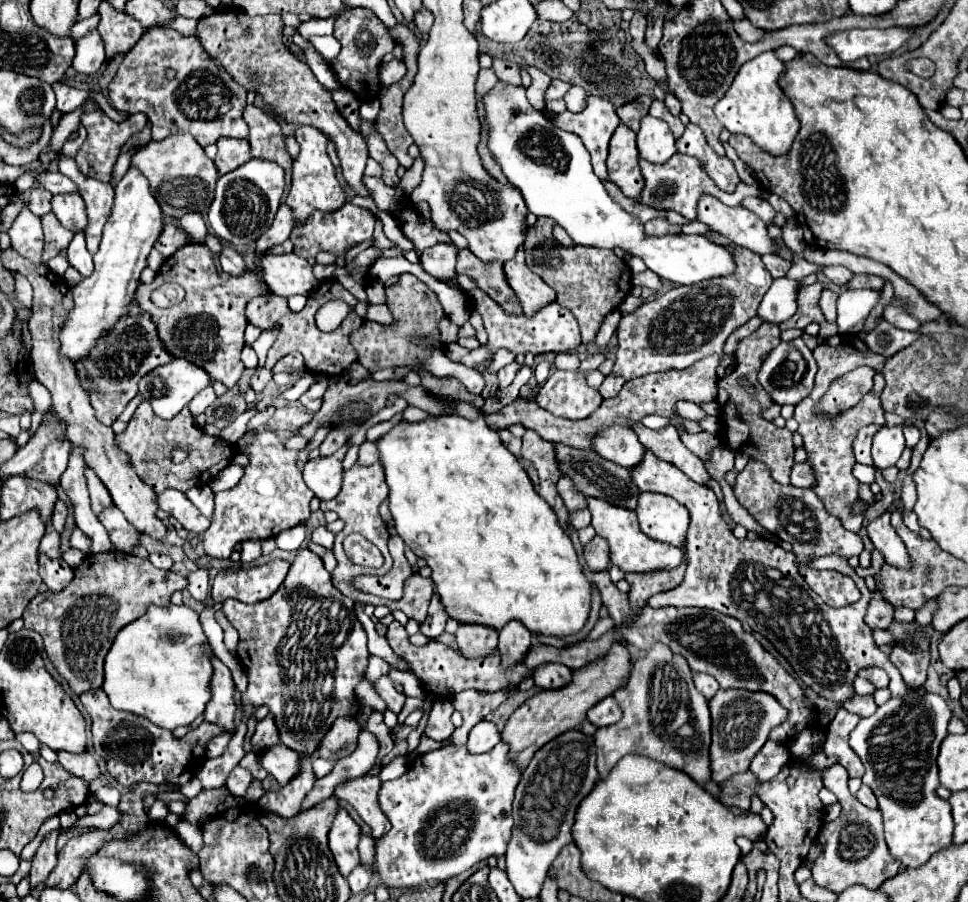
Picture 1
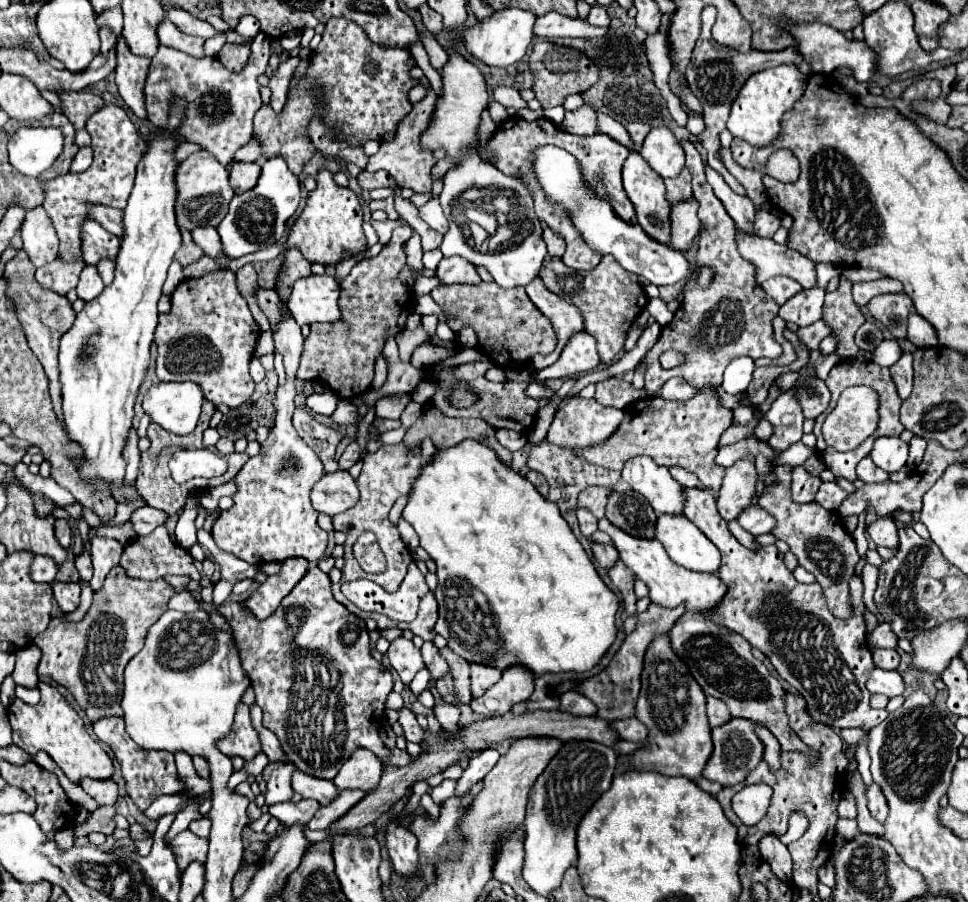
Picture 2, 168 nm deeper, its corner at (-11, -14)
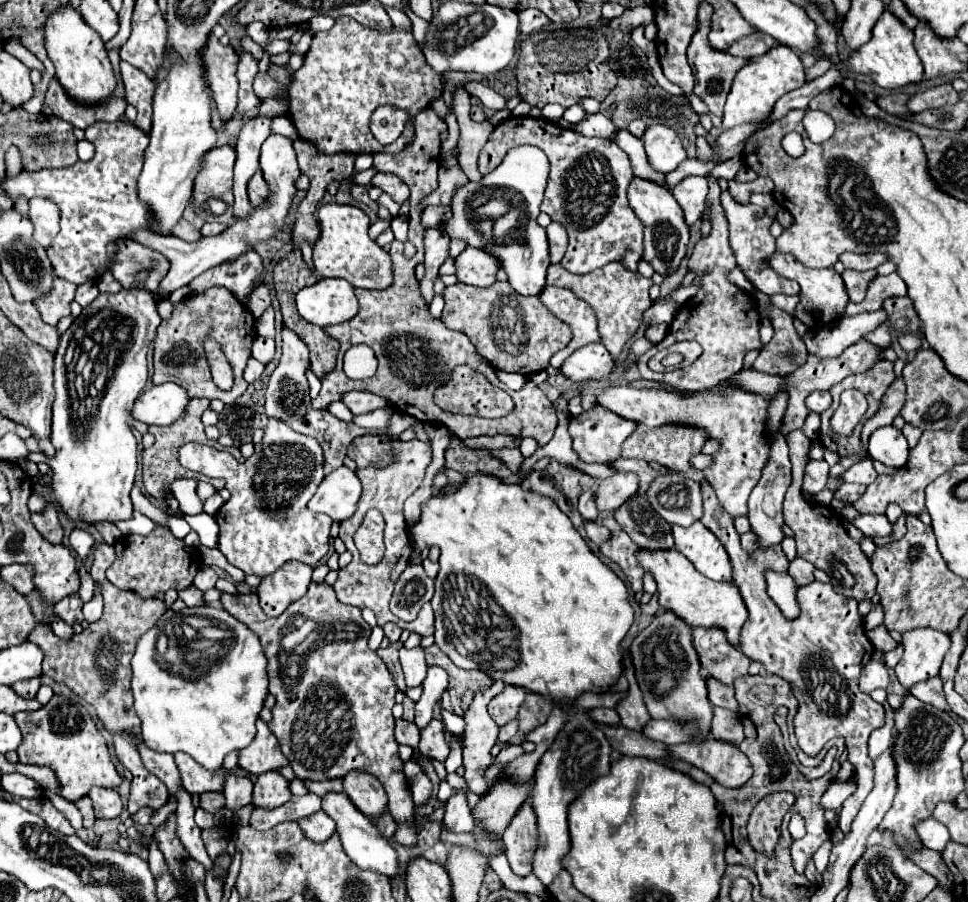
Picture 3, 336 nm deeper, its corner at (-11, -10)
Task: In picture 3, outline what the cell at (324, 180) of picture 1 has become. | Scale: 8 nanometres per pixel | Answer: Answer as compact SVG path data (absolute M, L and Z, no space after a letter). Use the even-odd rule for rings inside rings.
M321 203L317 209L317 221L321 227L321 237L313 245L313 263L319 277L343 277L353 287L363 287L363 289L389 287L393 279L389 253L383 251L367 235L369 217L361 209L357 209L355 205Z

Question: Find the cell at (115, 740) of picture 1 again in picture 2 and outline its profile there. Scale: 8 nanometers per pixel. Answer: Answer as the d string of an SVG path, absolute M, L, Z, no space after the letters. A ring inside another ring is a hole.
M121 717L99 719L97 723L93 723L93 731L103 743L107 743L113 749L115 759L121 763L121 771L127 781L127 793L141 811L145 811L159 795L177 795L181 791L181 781L177 779L173 753L147 751L143 747L137 747L137 743L129 739L129 733L125 731L125 721Z

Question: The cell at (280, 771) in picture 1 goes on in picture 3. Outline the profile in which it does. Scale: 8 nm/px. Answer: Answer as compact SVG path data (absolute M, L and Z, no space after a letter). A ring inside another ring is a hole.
M335 791L325 793L323 807L325 807L325 813L337 821L337 833L339 833L339 839L343 843L343 849L359 869L377 871L377 873L383 873L387 877L397 875L399 869L397 869L395 849L389 845L387 839L383 839L379 835L379 831L373 827L373 823L365 815L361 815L361 811L357 811L357 807L353 807L353 803L349 803L349 797L345 793L335 793Z

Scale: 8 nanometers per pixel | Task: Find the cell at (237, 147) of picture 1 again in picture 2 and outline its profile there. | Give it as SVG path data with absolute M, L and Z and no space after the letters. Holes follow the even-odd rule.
M237 163L237 165L233 165L233 169L229 173L229 181L231 181L233 191L237 195L251 191L257 185L259 171L261 171L259 163Z

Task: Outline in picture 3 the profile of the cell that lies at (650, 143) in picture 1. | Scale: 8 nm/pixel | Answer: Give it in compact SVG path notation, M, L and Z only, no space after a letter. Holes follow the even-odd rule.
M649 125L643 135L649 163L655 171L667 175L687 157L679 135L667 125Z

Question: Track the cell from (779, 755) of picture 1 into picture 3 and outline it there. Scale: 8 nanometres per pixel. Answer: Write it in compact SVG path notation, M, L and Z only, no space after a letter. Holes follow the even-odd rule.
M713 679L707 681L707 689L709 689L709 701L717 707L725 707L733 713L737 713L737 699L735 699L735 689L727 687L723 683L713 683Z

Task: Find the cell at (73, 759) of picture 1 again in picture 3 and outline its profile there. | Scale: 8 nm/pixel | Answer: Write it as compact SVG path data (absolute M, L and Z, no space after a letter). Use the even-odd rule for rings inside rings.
M93 787L89 791L89 797L93 801L97 819L111 819L111 817L117 817L123 813L123 803L121 803L119 793L115 789Z

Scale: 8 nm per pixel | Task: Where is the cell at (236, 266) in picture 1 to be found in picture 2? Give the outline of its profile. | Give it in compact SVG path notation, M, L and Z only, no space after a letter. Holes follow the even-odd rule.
M257 289L257 303L261 307L261 311L269 317L271 321L271 327L275 327L277 323L283 321L283 315L289 313L281 307L281 301L277 297L275 291L269 291L269 289Z

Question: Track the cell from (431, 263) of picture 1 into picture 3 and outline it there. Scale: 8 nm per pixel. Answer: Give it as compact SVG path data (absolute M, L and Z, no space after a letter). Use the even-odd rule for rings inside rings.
M465 249L455 259L457 281L473 285L473 287L493 285L497 269L499 269L497 259L493 259L491 255L485 255L485 251L477 251L477 249Z

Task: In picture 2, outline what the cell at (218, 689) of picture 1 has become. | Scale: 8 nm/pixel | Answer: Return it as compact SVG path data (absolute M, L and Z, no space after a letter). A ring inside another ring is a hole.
M239 705L237 715L235 715L235 723L233 723L233 731L225 739L221 739L217 743L217 747L229 757L241 757L245 761L253 759L255 755L259 755L263 751L261 741L259 741L259 733L251 725L247 705Z

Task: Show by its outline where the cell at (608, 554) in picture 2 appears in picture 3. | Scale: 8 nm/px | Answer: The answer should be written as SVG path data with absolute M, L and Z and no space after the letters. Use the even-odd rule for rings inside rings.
M585 521L585 531L587 531L587 537L589 537L595 545L599 545L599 547L611 539L609 529L603 527L601 523L589 523L589 521Z

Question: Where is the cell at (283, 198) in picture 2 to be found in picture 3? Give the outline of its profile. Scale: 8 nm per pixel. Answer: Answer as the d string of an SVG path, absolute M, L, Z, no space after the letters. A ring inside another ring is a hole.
M269 135L261 147L261 157L259 157L259 165L261 165L261 171L263 171L263 177L267 179L267 187L269 187L269 195L267 199L259 205L259 207L253 207L245 217L239 217L233 225L229 225L223 233L215 235L215 237L203 237L195 243L187 243L179 237L163 237L163 235L155 235L151 231L143 231L143 229L137 229L131 239L145 245L145 247L151 247L159 253L163 253L169 261L171 261L171 269L167 273L167 277L163 279L161 283L161 289L155 293L157 299L161 297L167 297L171 291L183 287L183 285L189 285L191 279L195 279L197 275L201 275L203 271L211 269L211 267L217 267L225 261L235 261L239 259L241 255L245 255L247 251L255 249L259 243L263 241L269 241L271 237L275 237L281 227L285 225L287 221L287 215L289 215L289 209L291 209L291 203L295 199L295 193L297 193L297 187L295 187L295 181L299 179L299 167L297 167L297 159L295 159L295 151L293 151L293 141L283 137L283 135Z

